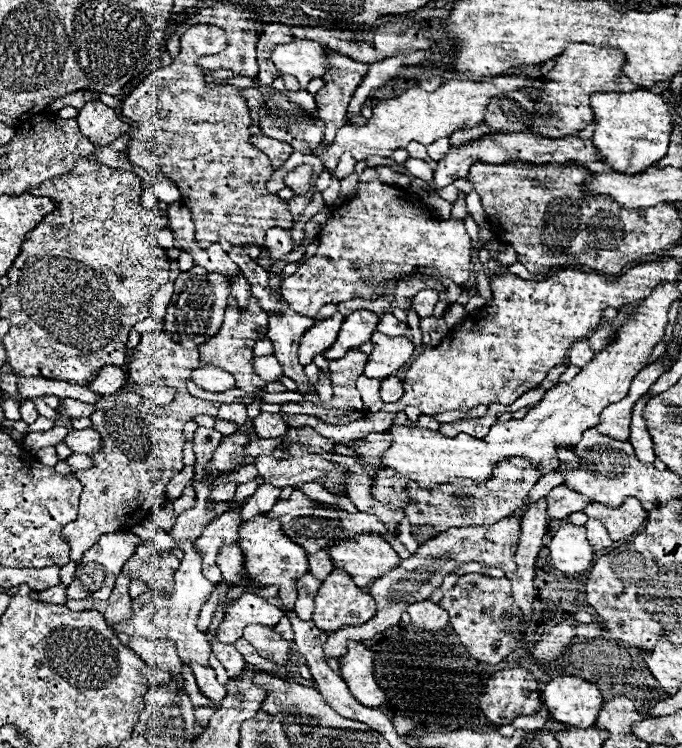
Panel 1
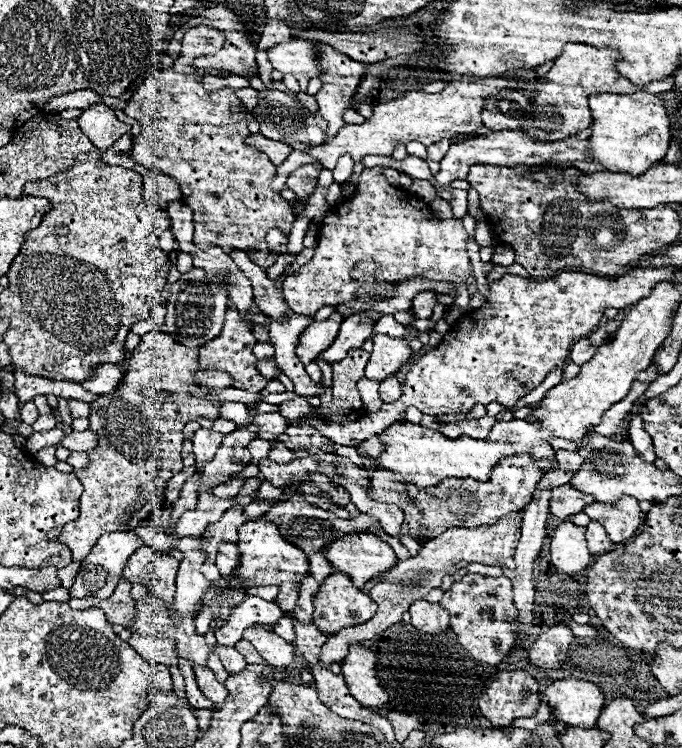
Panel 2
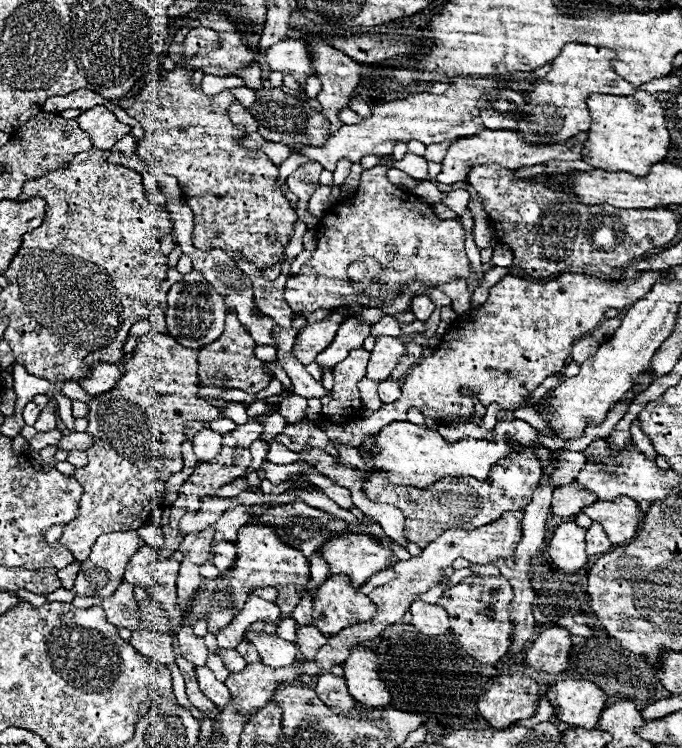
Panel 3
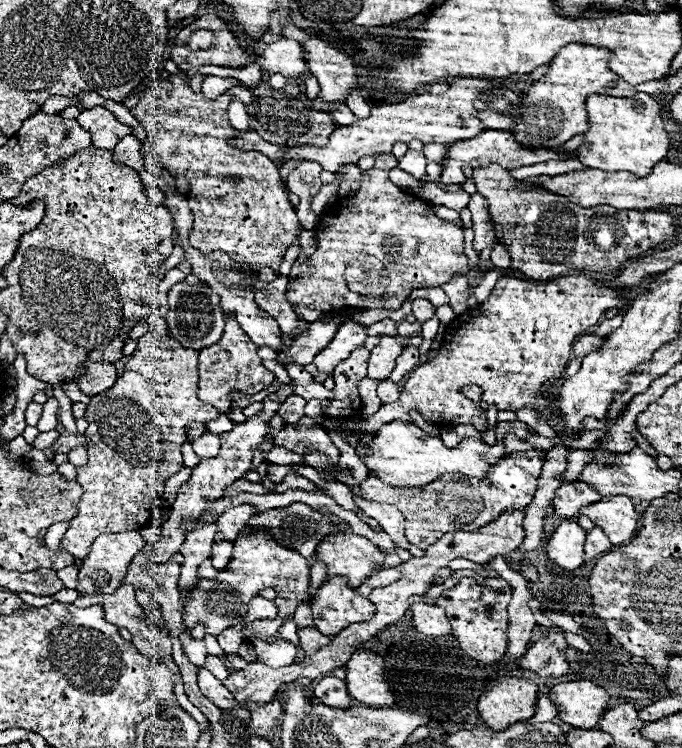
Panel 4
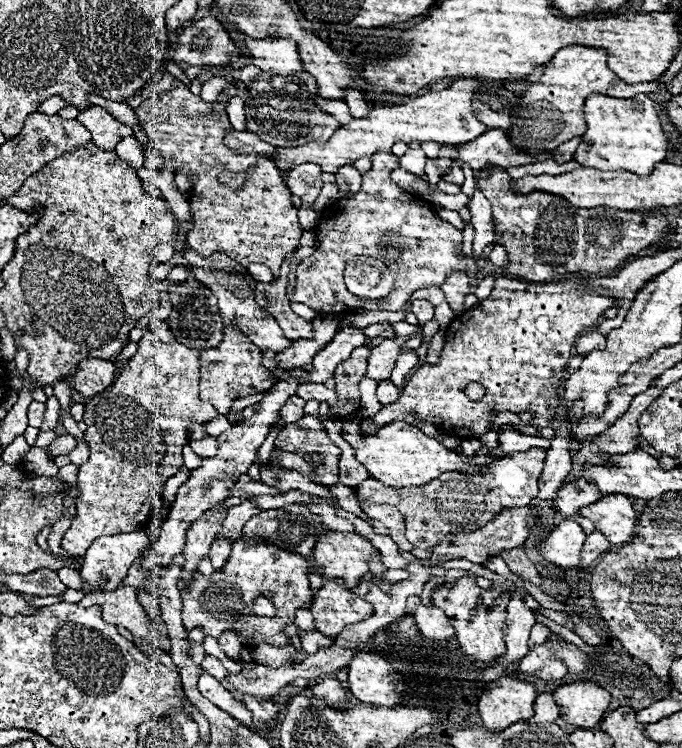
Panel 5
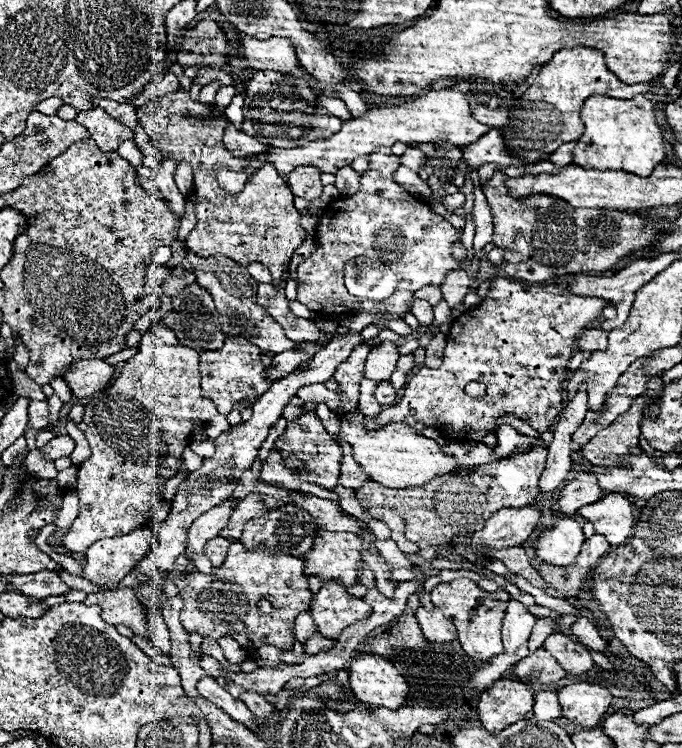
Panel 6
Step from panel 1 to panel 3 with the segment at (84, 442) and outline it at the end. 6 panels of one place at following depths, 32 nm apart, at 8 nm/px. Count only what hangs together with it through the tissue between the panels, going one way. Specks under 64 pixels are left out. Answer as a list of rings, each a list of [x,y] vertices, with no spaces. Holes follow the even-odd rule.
[[[72,432],[68,436],[62,436],[62,440],[56,444],[56,448],[62,450],[88,450],[92,446],[92,436],[88,432]]]

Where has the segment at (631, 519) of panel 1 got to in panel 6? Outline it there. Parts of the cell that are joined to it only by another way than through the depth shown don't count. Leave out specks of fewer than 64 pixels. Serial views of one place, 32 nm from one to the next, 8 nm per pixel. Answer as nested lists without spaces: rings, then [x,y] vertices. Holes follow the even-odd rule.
[[[606,494],[602,500],[578,510],[580,516],[590,520],[598,534],[612,546],[626,544],[634,528],[632,504],[622,494]]]

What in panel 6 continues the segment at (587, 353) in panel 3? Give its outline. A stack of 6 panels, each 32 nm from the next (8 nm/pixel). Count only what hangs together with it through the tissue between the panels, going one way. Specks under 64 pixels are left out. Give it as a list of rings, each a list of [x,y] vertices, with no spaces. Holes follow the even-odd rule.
[[[588,328],[586,332],[582,332],[582,336],[578,338],[578,350],[580,352],[594,352],[594,350],[602,350],[606,348],[606,332],[600,328]]]

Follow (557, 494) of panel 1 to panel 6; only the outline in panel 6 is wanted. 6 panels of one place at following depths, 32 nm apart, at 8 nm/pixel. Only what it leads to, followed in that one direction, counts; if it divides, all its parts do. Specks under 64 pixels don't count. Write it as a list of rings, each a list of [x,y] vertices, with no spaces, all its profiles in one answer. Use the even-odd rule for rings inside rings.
[[[578,474],[574,480],[570,480],[558,494],[558,506],[564,514],[576,514],[578,508],[598,502],[604,496],[594,476]]]

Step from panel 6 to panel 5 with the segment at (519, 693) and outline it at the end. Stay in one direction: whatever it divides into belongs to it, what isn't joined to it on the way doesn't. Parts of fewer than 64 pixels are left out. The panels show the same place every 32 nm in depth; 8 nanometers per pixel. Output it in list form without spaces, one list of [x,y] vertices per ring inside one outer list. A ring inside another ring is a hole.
[[[502,676],[488,686],[486,698],[480,696],[478,714],[488,730],[500,732],[510,724],[532,718],[536,696],[532,682]]]

